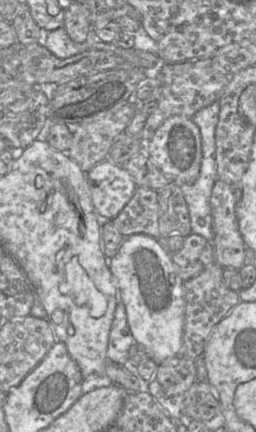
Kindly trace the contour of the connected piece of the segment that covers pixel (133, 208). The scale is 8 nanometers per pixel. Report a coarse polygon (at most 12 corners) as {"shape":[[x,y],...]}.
{"shape":[[137,187],[111,221],[124,237],[159,239],[157,191]]}

